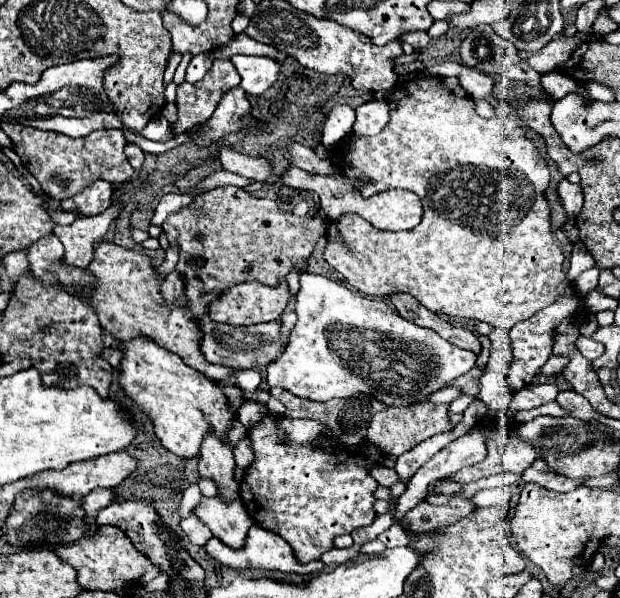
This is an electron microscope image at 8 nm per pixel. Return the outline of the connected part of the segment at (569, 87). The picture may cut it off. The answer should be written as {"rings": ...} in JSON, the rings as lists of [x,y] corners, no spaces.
{"rings":[[[554,70],[544,74],[541,76],[540,81],[546,94],[552,96],[553,101],[561,99],[570,92],[580,93],[580,95],[584,95],[584,99],[590,99],[581,84],[572,77],[562,74],[561,71]]]}

